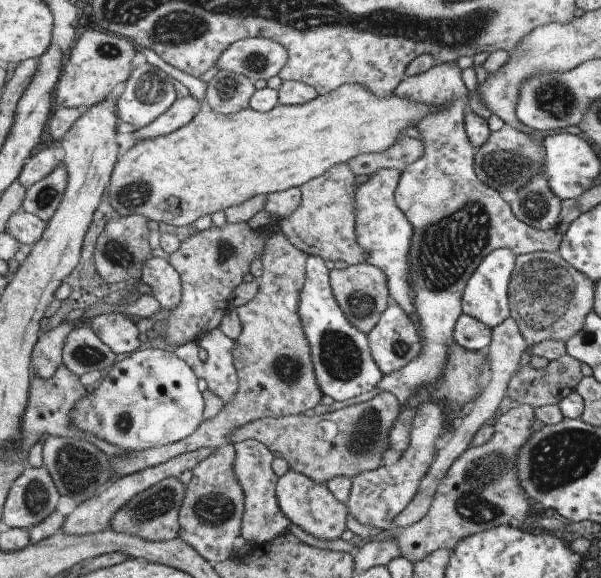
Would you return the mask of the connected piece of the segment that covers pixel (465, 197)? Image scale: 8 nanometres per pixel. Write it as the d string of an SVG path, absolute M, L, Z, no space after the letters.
M441 63L429 68L428 71L405 77L393 89L396 97L415 101L434 107L428 115L421 117L410 129L411 133L421 141L423 152L402 171L393 193L396 207L405 215L412 226L410 247L408 250L409 278L414 294L414 311L418 316L419 334L421 336L421 352L412 358L399 370L384 374L375 388L393 394L400 408L408 403L409 397L414 397L421 387L436 383L444 374L444 364L448 360L448 346L453 343L452 330L456 318L462 313L460 300L462 292L477 265L490 252L497 249L510 249L516 255L536 252L553 252L559 249L561 230L559 225L539 231L521 222L503 201L500 194L491 187L485 186L473 172L473 148L464 131L464 114L468 109L468 91L465 89L459 75L461 70L453 63Z

